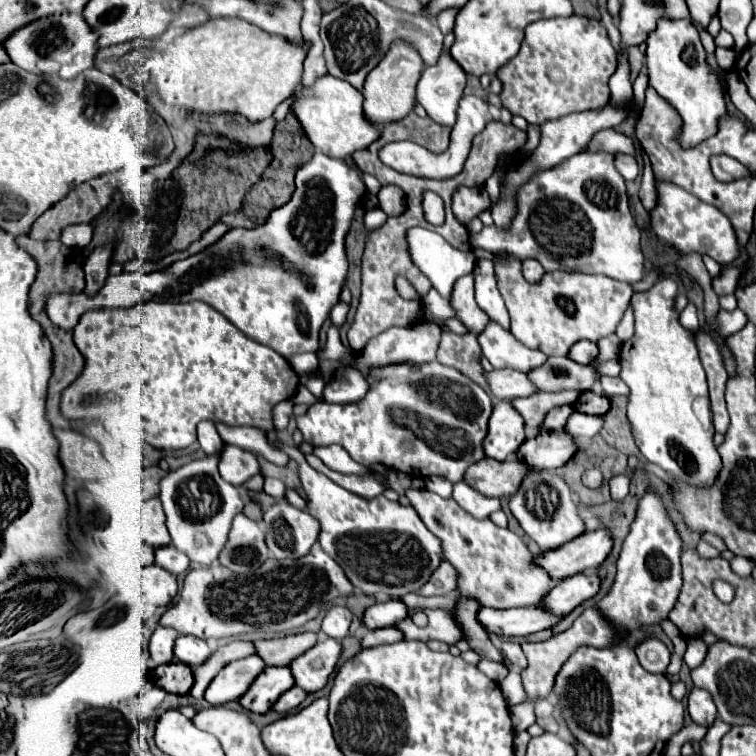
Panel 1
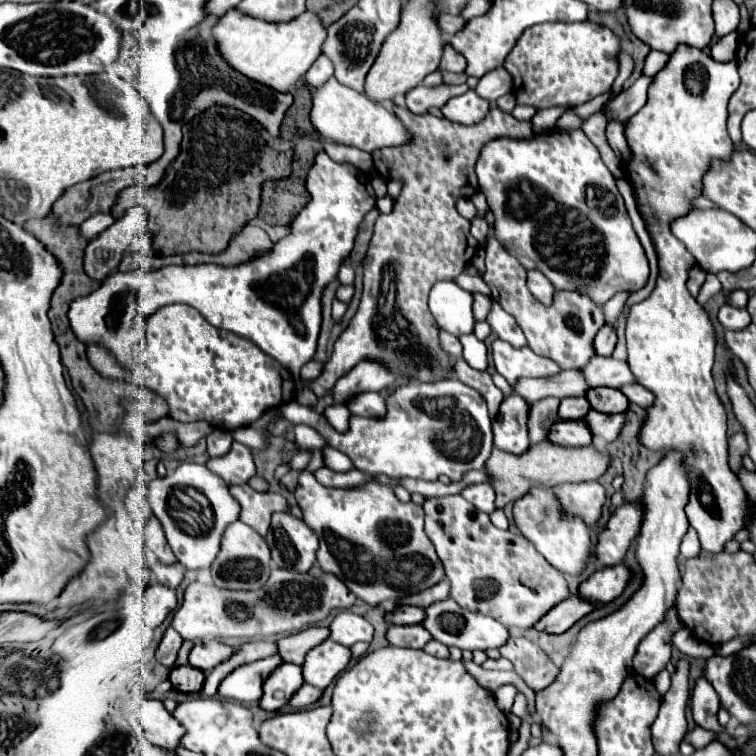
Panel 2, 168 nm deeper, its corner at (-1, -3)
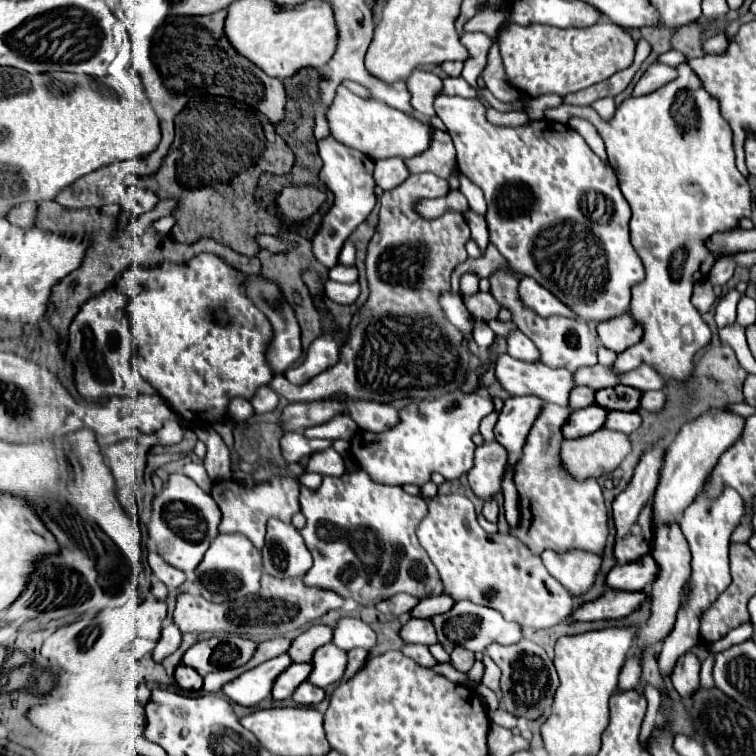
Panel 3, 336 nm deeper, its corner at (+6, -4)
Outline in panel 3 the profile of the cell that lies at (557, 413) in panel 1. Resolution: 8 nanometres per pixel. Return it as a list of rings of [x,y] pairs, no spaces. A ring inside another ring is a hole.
[[[575,387],[569,395],[569,409],[577,411],[577,409],[593,405],[593,395],[595,391],[589,391],[589,387]]]

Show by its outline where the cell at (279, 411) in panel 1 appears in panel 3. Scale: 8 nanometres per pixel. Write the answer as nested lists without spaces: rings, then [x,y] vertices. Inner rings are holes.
[[[345,473],[339,477],[325,477],[321,487],[315,491],[301,487],[299,505],[307,519],[301,535],[313,555],[313,567],[303,577],[307,585],[331,589],[345,599],[355,599],[359,605],[375,605],[397,593],[417,595],[419,599],[441,595],[443,587],[437,569],[415,535],[421,519],[427,513],[427,503],[421,497],[407,495],[401,487],[375,483],[367,473]]]

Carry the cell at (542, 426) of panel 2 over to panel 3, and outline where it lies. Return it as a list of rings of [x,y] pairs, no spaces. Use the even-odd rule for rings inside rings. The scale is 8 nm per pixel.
[[[543,403],[541,415],[527,435],[521,463],[515,467],[521,521],[519,527],[511,531],[511,535],[517,535],[537,555],[545,549],[561,553],[569,547],[601,555],[607,539],[607,507],[601,487],[595,479],[587,479],[583,483],[569,479],[557,461],[559,443],[563,441],[561,425],[567,421],[567,417],[569,409],[555,403]]]

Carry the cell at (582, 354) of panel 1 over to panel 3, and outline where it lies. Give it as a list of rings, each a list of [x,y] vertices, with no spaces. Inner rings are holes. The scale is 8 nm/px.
[[[627,313],[597,325],[599,341],[603,343],[603,347],[615,353],[625,351],[627,347],[635,345],[641,339],[641,333],[643,333],[641,327],[637,327],[637,323],[633,323],[633,319]]]

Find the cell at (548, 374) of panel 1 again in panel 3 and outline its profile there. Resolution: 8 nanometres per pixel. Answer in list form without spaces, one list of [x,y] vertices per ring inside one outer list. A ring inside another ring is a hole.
[[[637,367],[629,373],[623,373],[619,377],[621,385],[629,385],[639,391],[649,391],[649,389],[663,389],[663,379],[651,369],[651,367]]]

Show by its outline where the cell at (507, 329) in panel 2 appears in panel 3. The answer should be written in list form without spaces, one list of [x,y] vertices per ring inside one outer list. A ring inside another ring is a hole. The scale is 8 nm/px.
[[[513,329],[507,333],[507,353],[521,361],[537,361],[539,359],[537,347],[533,347],[533,343],[519,329]]]

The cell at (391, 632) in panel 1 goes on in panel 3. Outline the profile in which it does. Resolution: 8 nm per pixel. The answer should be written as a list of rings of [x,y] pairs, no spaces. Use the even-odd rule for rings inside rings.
[[[409,619],[401,627],[399,635],[405,643],[421,643],[421,645],[437,643],[437,635],[435,635],[433,623],[429,623],[429,619]]]

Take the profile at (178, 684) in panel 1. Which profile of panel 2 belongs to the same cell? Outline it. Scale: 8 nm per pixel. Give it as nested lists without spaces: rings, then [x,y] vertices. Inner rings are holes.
[[[178,666],[170,672],[170,682],[180,692],[186,692],[186,694],[200,692],[200,686],[204,684],[204,674],[194,666]]]

